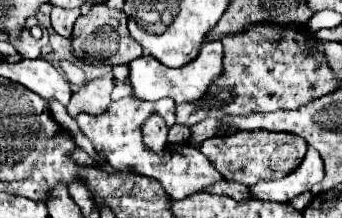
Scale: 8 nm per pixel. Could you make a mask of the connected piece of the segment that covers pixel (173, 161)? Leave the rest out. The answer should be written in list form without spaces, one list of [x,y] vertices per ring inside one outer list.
[[[131,97],[113,101],[109,105],[109,111],[105,111],[105,115],[87,115],[81,113],[75,117],[75,121],[79,123],[81,131],[91,139],[91,143],[95,145],[95,149],[101,149],[101,153],[107,155],[107,159],[111,161],[111,167],[115,171],[135,171],[139,175],[147,175],[151,179],[157,179],[165,191],[173,197],[173,199],[185,199],[197,191],[201,191],[205,185],[211,185],[219,179],[223,179],[223,175],[207,161],[207,157],[203,157],[201,151],[197,151],[193,145],[189,143],[167,143],[167,147],[161,153],[153,153],[145,143],[143,143],[143,135],[141,135],[141,125],[143,121],[157,113],[165,119],[167,127],[175,125],[175,107],[176,104],[171,98],[160,99],[149,103],[149,101],[133,101]]]

